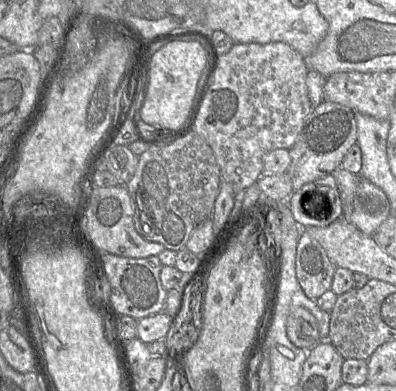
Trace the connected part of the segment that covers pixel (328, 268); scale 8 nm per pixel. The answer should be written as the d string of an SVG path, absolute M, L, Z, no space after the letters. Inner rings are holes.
M302 230L296 248L296 278L305 295L317 300L330 290L335 269L323 247Z

